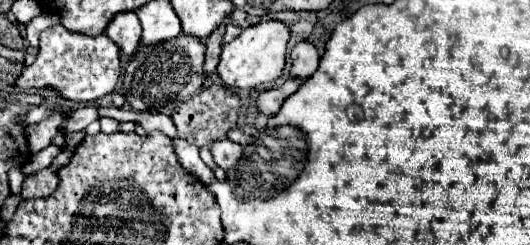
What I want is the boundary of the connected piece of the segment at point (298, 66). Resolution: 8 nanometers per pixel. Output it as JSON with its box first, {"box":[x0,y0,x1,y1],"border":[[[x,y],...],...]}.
{"box":[291,40,319,78],"border":[[[303,40],[299,42],[293,52],[291,52],[291,60],[293,60],[293,68],[291,68],[291,76],[295,78],[309,78],[317,68],[319,68],[319,52],[317,48]]]}

